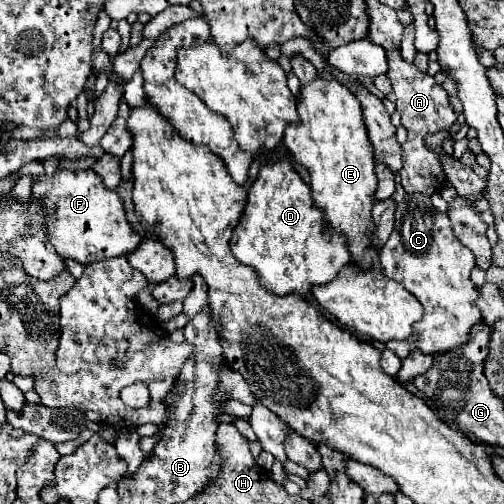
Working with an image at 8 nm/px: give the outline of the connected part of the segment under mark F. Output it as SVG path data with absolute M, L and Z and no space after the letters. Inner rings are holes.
M59 170L53 176L39 176L33 184L33 198L43 198L49 242L63 258L73 258L87 266L105 258L125 256L141 242L141 236L133 232L125 218L119 194L107 190L93 170Z

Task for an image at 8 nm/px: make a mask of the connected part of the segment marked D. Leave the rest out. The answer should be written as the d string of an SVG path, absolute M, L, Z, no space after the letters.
M287 154L267 158L247 190L247 208L231 236L235 258L261 276L261 284L277 294L307 294L311 286L331 282L351 260L345 236L331 230L315 208L309 186L295 172Z

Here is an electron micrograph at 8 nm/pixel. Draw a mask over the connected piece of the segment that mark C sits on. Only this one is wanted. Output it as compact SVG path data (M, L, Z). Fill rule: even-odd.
M407 194L405 202L399 204L395 210L395 228L389 240L383 244L379 258L381 258L381 272L387 278L403 284L423 306L423 320L415 324L411 340L425 354L437 356L447 350L453 350L457 344L469 340L473 326L483 324L483 316L475 304L479 298L479 288L471 280L471 270L475 268L475 256L469 248L465 248L459 242L459 238L455 238L453 228L449 224L449 216L437 212L431 204L431 198L423 194Z

